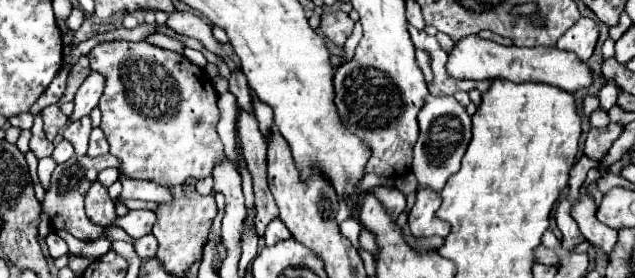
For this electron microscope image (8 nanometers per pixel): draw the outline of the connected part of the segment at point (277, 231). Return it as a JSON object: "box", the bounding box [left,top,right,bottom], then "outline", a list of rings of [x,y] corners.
{"box":[265,220,291,246],"outline":[[[271,220],[269,222],[269,226],[267,226],[267,230],[265,230],[265,244],[267,246],[271,246],[271,244],[275,244],[275,242],[279,242],[279,240],[285,240],[285,238],[289,238],[291,236],[291,232],[287,230],[287,226],[283,224],[283,220]]]}

